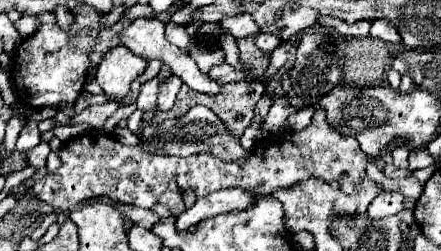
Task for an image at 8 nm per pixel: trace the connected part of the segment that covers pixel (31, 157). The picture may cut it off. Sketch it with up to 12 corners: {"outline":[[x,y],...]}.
{"outline":[[40,141],[34,149],[24,151],[26,165],[42,169],[50,153],[50,145]]}

